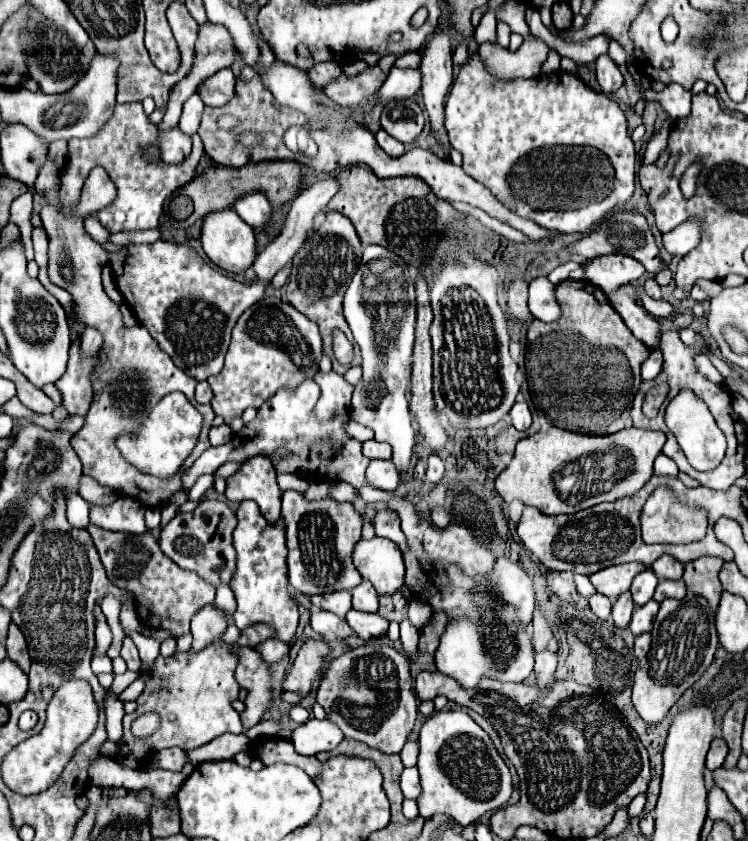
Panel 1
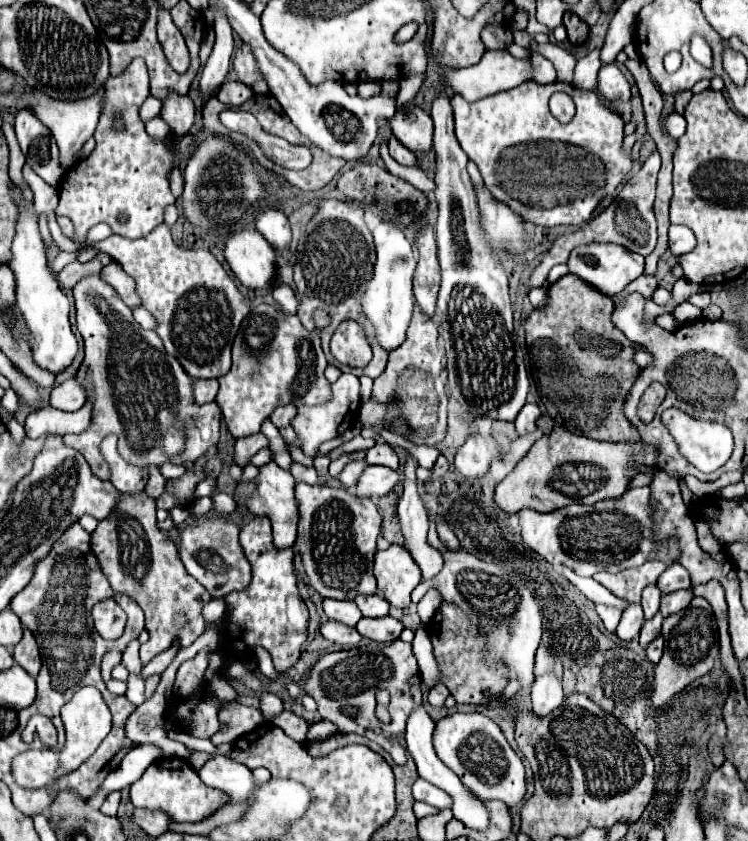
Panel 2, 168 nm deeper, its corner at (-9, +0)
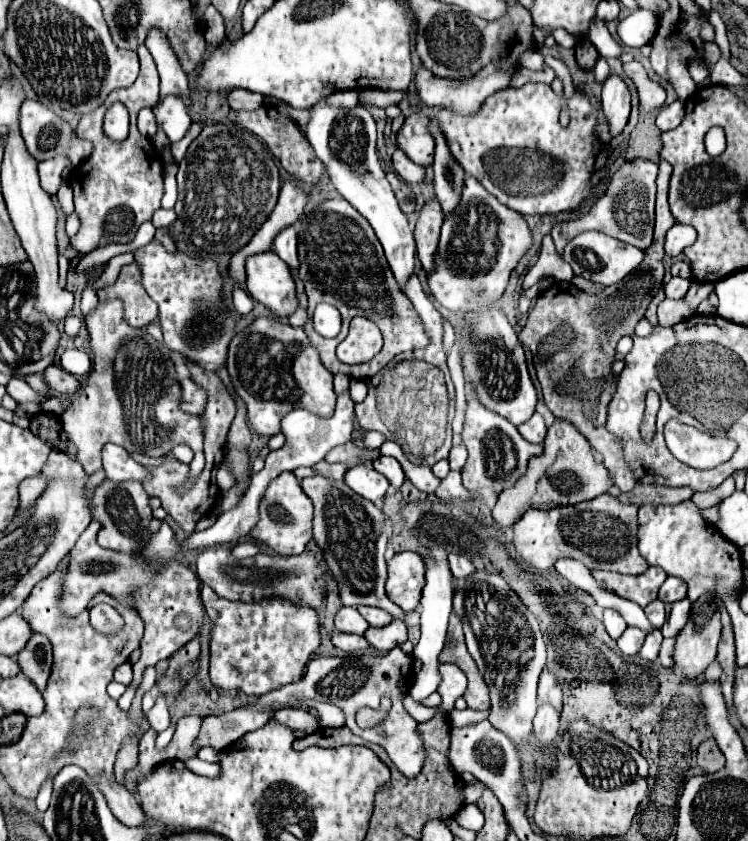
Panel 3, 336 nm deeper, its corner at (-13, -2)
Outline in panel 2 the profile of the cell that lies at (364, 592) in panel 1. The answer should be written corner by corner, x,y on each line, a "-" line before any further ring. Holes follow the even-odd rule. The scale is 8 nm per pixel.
357,595
355,603
357,603
359,611
363,613
363,617
375,617
377,619
377,617
385,617
389,613
389,603
381,595
371,595
371,597

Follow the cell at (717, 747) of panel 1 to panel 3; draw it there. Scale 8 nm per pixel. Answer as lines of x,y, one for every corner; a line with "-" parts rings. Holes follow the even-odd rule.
707,739
697,749
697,763
705,773
715,773
725,765
725,757
717,747
715,739

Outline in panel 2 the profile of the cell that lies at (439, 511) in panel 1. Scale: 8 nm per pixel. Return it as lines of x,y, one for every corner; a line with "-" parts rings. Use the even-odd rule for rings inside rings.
445,523
437,525
437,533
439,533
439,539
441,539
441,543
443,543
445,549
459,549
461,547
459,541
457,541
457,537
455,537
455,533

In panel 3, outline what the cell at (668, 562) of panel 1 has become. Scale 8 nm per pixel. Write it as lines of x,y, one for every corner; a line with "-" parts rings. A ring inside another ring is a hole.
667,577
667,581
659,589
659,599
663,603
673,603
673,601
685,599
685,595
687,595
685,581
683,579
677,579
677,577

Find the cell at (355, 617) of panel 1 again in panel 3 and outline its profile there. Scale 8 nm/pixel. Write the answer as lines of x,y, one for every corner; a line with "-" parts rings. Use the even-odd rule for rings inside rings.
393,619
385,627
369,627
365,631
365,639
369,641
371,647
375,647
381,653
391,651
393,647
399,647
401,643
407,641
407,625
403,621

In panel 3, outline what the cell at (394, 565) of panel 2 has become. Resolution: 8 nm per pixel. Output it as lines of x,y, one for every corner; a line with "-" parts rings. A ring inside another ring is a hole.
401,551
387,561
387,597
403,611
415,611
425,585
425,565
419,553

